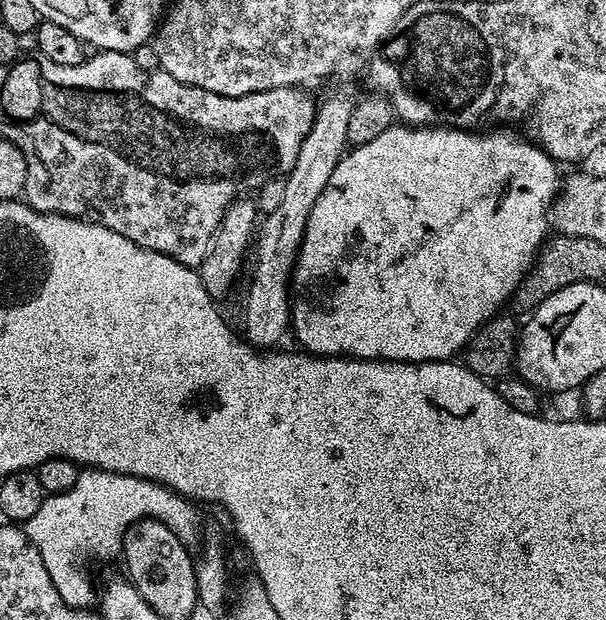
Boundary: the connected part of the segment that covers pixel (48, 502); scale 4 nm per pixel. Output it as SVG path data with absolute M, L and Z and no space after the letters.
M89 468L81 471L78 482L74 482L70 490L53 496L45 495L34 518L23 521L22 527L38 554L46 557L48 572L55 584L62 586L64 582L68 584L72 580L72 574L76 574L76 540L80 546L84 544L86 536L88 542L118 542L118 551L123 553L124 535L130 526L134 526L134 522L157 520L174 530L179 540L192 542L196 536L196 523L200 520L196 508L193 501L173 492L165 484L117 472L103 472L101 468Z

